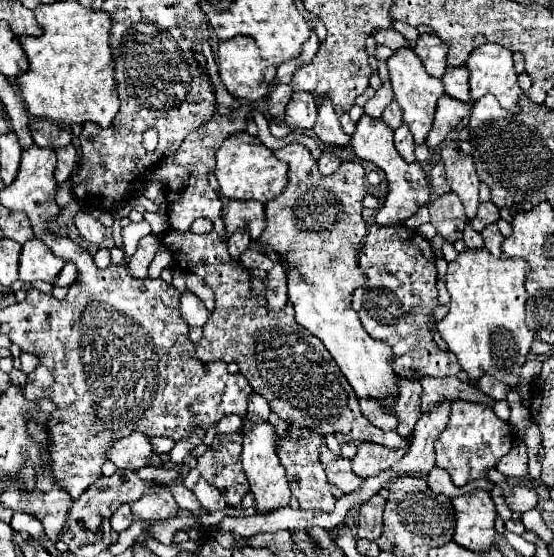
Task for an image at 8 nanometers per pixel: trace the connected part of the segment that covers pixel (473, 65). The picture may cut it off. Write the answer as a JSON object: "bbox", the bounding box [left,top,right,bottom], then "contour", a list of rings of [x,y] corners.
{"bbox":[466,44,522,110],"contour":[[[482,44],[466,60],[470,70],[470,98],[478,100],[484,94],[494,94],[502,108],[516,110],[522,88],[514,70],[512,52],[498,44]]]}

